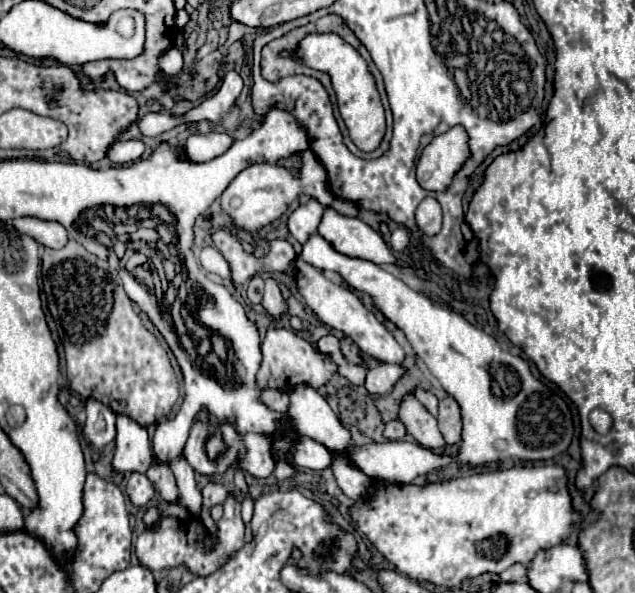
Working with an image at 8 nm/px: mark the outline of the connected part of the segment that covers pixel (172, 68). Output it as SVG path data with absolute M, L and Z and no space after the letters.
M171 46L171 50L167 50L159 56L159 72L167 74L167 76L175 76L181 70L183 70L183 56L179 50L175 50L175 46Z

